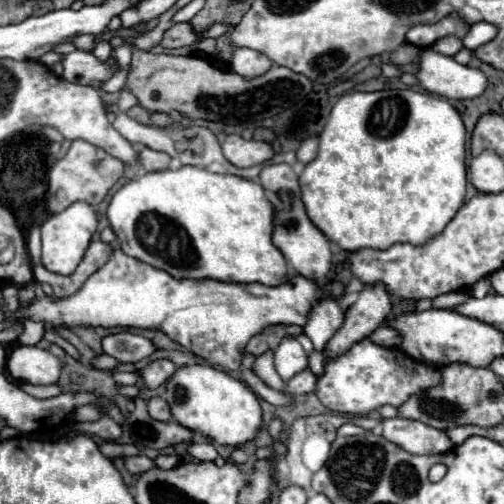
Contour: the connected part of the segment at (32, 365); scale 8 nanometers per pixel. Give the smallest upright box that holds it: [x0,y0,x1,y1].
[7,345,61,385]

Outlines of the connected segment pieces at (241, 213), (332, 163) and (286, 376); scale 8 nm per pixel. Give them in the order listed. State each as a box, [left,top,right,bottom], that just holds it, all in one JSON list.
[[107,165,287,285],[299,89,467,251],[275,335,313,381]]

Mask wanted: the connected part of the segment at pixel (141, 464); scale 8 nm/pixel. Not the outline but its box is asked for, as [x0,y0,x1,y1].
[125,455,155,475]

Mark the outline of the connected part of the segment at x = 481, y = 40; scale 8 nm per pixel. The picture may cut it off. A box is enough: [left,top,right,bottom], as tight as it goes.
[463,23,497,51]

